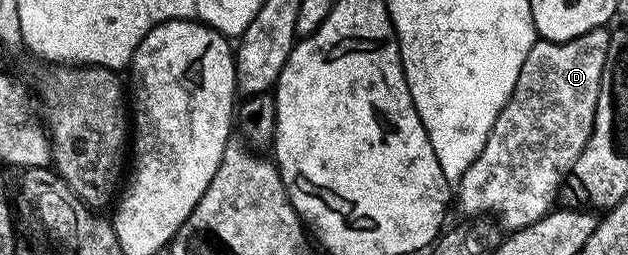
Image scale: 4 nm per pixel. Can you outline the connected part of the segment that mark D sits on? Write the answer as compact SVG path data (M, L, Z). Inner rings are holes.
M603 27L567 41L535 40L524 67L520 67L520 79L516 79L516 87L484 143L484 151L476 155L476 163L457 182L456 205L466 212L467 218L489 215L503 230L513 231L536 223L536 219L555 208L554 200L562 184L573 174L576 159L580 159L580 151L584 151L592 135L610 34L611 30Z

